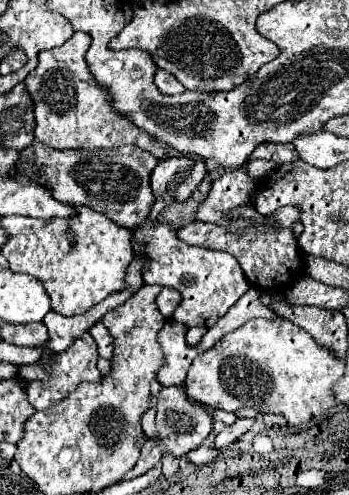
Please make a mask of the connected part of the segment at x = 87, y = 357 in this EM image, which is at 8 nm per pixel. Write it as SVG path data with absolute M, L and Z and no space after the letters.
M84 333L82 337L78 337L78 341L74 341L74 345L70 345L70 349L66 349L64 353L56 353L52 365L48 365L48 367L36 367L36 365L22 367L18 373L28 381L26 393L28 393L30 405L38 411L44 411L52 405L58 405L58 401L68 397L80 383L84 383L84 381L92 381L92 383L102 381L102 375L96 367L96 361L98 361L96 341L90 333Z

